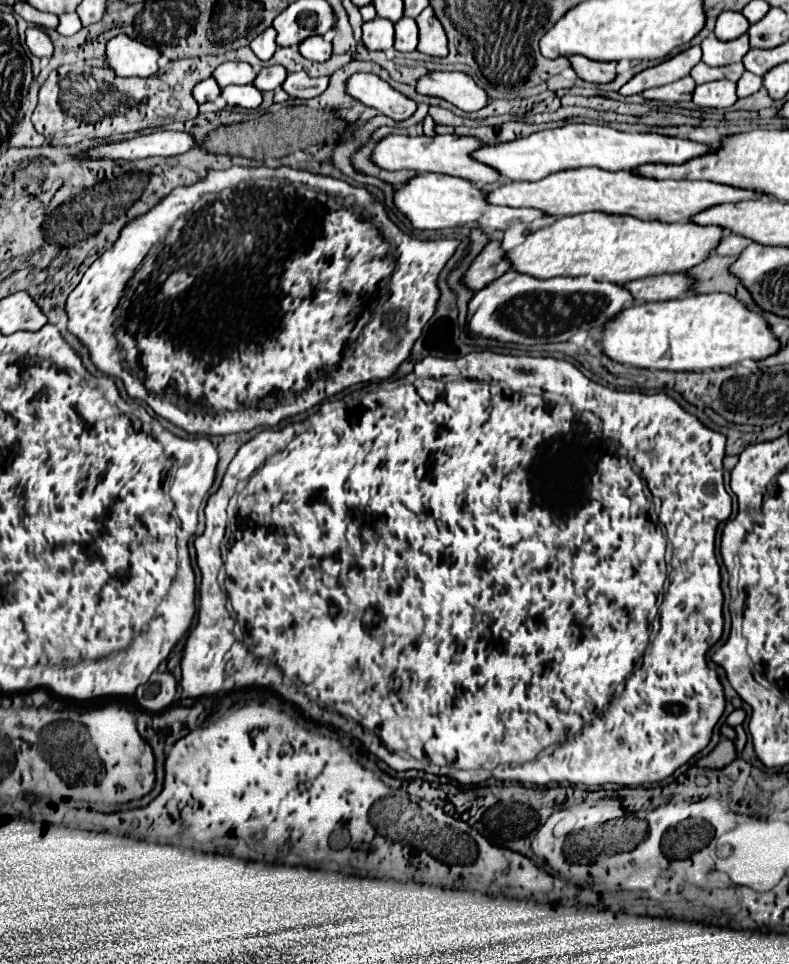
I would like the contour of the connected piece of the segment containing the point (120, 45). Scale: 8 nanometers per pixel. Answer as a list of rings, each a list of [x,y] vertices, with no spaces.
[[[119,34],[107,42],[107,60],[117,76],[151,76],[157,72],[159,50]]]

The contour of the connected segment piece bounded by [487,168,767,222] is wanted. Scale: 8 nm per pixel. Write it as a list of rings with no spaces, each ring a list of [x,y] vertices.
[[[579,168],[551,174],[537,182],[509,182],[493,190],[487,200],[511,208],[539,208],[549,216],[573,216],[591,210],[609,214],[631,214],[641,220],[687,222],[691,216],[717,204],[735,204],[743,200],[761,200],[767,194],[751,188],[735,188],[709,180],[655,180],[629,170],[607,172],[601,168]]]

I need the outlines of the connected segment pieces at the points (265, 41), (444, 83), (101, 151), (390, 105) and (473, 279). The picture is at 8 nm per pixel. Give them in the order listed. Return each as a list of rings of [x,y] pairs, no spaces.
[[[267,28],[263,34],[259,34],[253,42],[251,42],[251,50],[255,52],[255,56],[259,60],[269,60],[277,48],[275,44],[275,30],[273,28]]]
[[[429,72],[417,82],[415,88],[425,96],[449,100],[463,112],[481,110],[491,100],[489,94],[465,72]]]
[[[165,130],[165,132],[155,132],[149,136],[135,136],[125,142],[105,144],[95,150],[89,150],[87,156],[135,160],[135,158],[147,158],[147,156],[175,156],[175,154],[189,152],[195,146],[199,144],[191,132]]]
[[[353,74],[347,82],[347,92],[365,106],[377,108],[395,122],[407,120],[417,110],[417,102],[391,88],[375,74]]]
[[[489,242],[483,252],[473,260],[471,268],[465,274],[465,284],[471,290],[485,288],[495,278],[503,276],[507,270],[511,270],[511,262],[507,260],[507,252],[503,250],[501,242]]]

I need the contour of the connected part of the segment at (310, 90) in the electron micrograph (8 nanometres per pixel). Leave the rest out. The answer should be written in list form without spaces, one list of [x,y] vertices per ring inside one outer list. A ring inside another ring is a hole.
[[[295,72],[289,74],[283,90],[291,96],[291,98],[313,98],[319,96],[329,84],[329,76],[319,76],[319,78],[311,78],[307,72]]]

